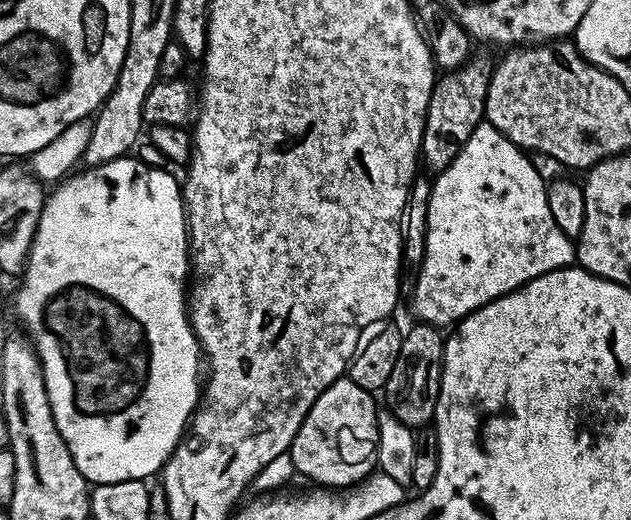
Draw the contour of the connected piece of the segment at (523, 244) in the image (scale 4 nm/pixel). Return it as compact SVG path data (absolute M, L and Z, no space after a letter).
M485 121L479 123L474 128L472 137L468 137L468 141L464 141L464 149L460 149L460 153L456 153L452 165L448 165L444 170L437 172L435 179L438 180L433 180L430 188L430 200L428 201L426 248L424 249L421 264L416 271L418 280L414 283L415 320L429 323L439 329L445 328L445 323L450 323L449 325L457 324L458 320L464 318L465 315L471 315L476 309L480 309L516 289L520 289L528 281L540 277L544 273L552 273L561 267L569 267L575 262L575 240L569 239L560 230L560 225L556 225L556 220L552 217L552 209L548 209L547 180L542 179L540 173L536 173L533 158L523 151L521 147L515 145L511 139L504 137L504 133L497 131L491 123Z

